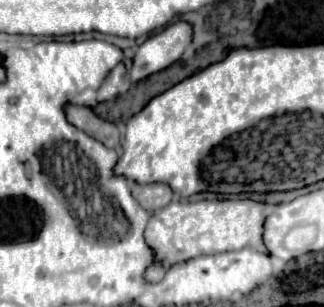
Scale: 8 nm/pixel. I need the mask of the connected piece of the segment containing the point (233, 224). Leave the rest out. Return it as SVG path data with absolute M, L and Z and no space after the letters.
M200 200L200 202L172 202L156 210L144 230L144 240L154 252L152 264L144 272L144 280L156 284L164 278L166 270L190 258L204 254L220 254L242 248L262 250L262 224L266 204L252 200Z

